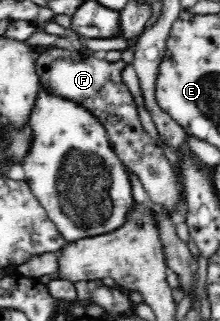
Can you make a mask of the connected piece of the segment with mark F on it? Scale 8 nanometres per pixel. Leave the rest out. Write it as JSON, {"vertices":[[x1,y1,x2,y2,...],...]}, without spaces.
{"vertices":[[88,49,86,52,84,54,76,50,73,52,74,58,66,56,65,61,46,66,43,70,40,68,38,78,41,88,55,98,78,104,100,121,111,148,119,156,119,160,140,179,151,200,173,211,180,185,176,182,175,174,162,149,142,127,138,106,122,80,126,62,122,59,109,62,102,54]]}

